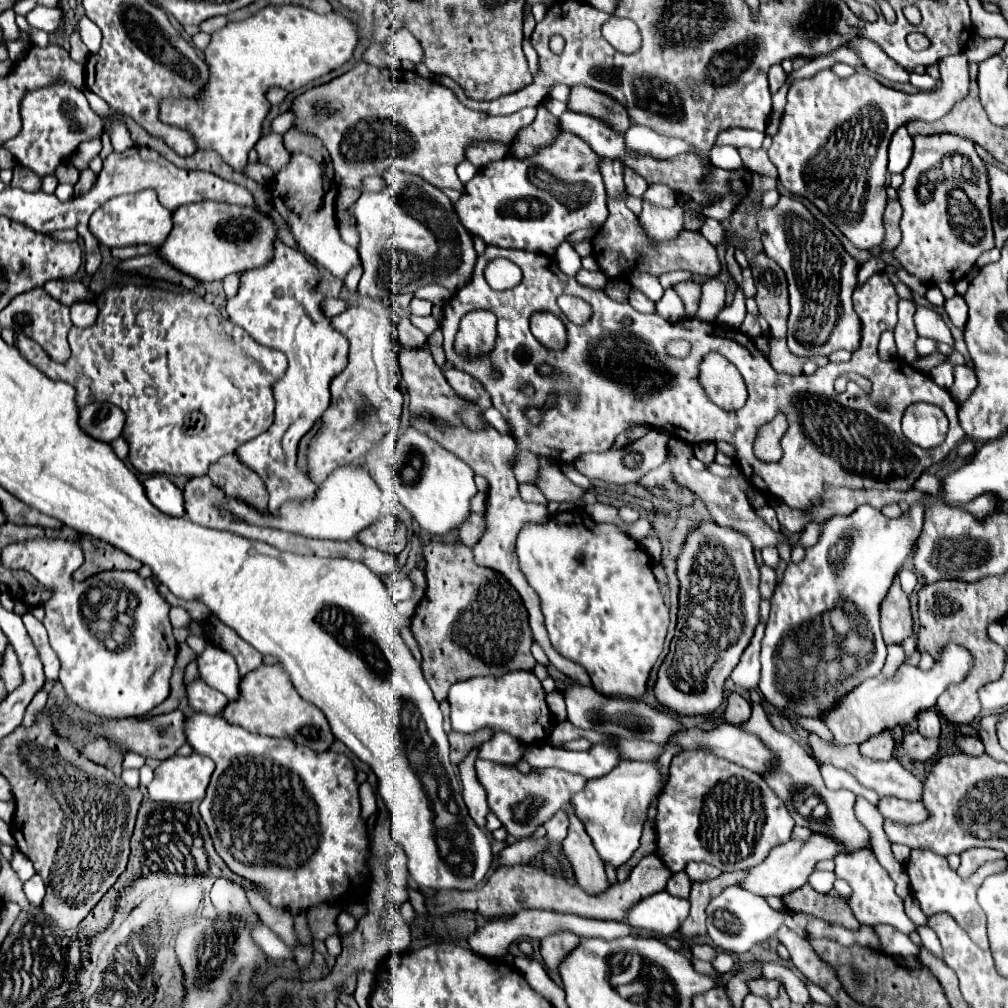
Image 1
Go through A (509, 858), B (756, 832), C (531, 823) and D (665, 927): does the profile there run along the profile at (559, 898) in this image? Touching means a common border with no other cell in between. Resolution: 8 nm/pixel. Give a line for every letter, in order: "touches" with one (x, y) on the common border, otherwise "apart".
A: touches (513, 865)
B: touches (663, 863)
C: apart
D: touches (641, 900)

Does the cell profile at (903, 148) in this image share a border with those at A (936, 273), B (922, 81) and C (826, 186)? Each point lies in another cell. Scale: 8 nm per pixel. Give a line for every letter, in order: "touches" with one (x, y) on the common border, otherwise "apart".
A: touches (910, 157)
B: apart
C: touches (888, 145)

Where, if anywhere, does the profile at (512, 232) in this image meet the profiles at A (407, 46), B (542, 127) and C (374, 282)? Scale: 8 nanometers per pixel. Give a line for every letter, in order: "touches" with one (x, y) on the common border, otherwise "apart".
A: apart
B: touches (537, 152)
C: touches (460, 221)

